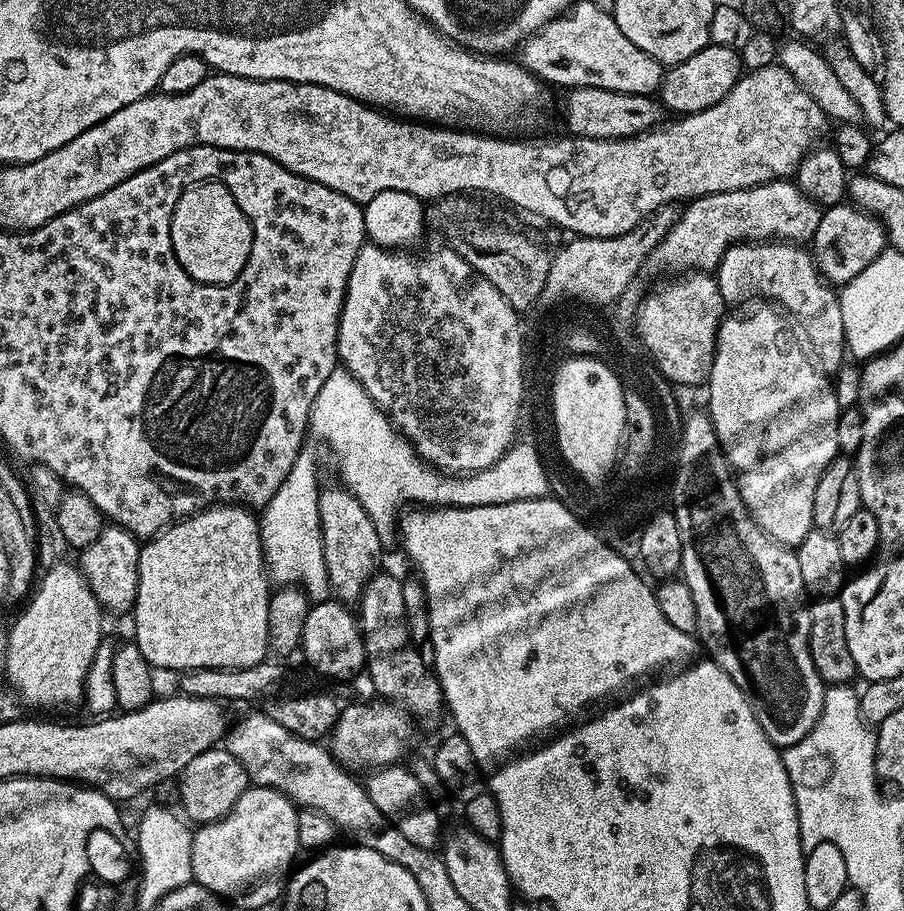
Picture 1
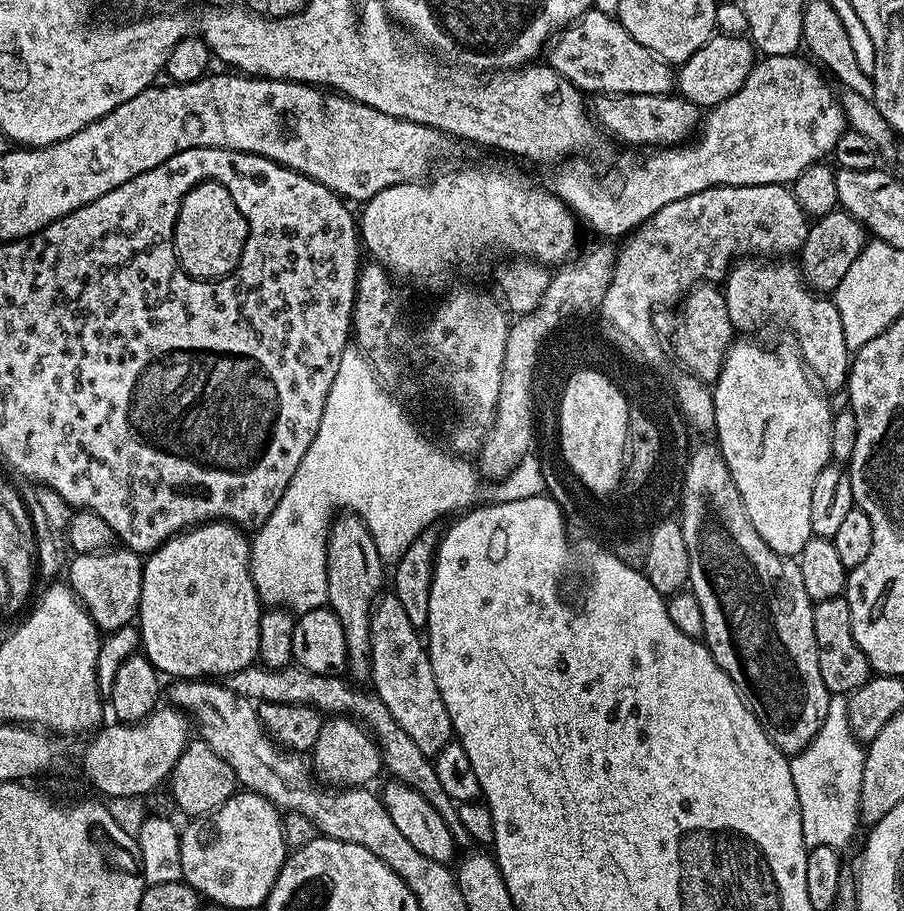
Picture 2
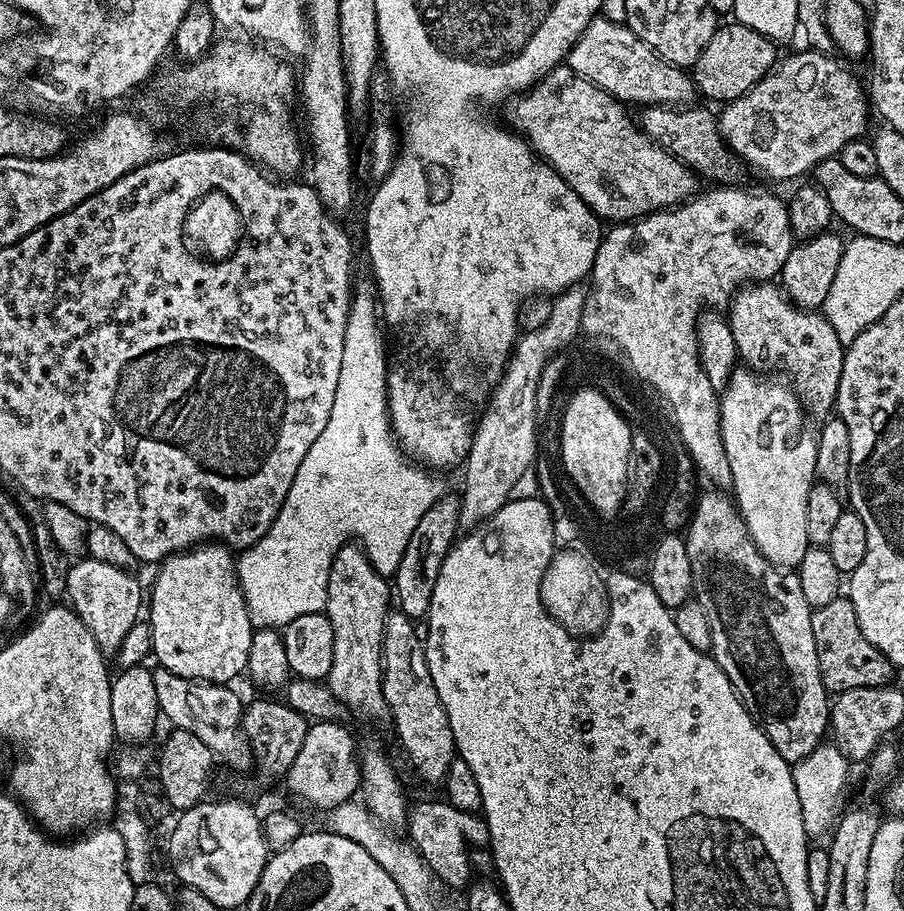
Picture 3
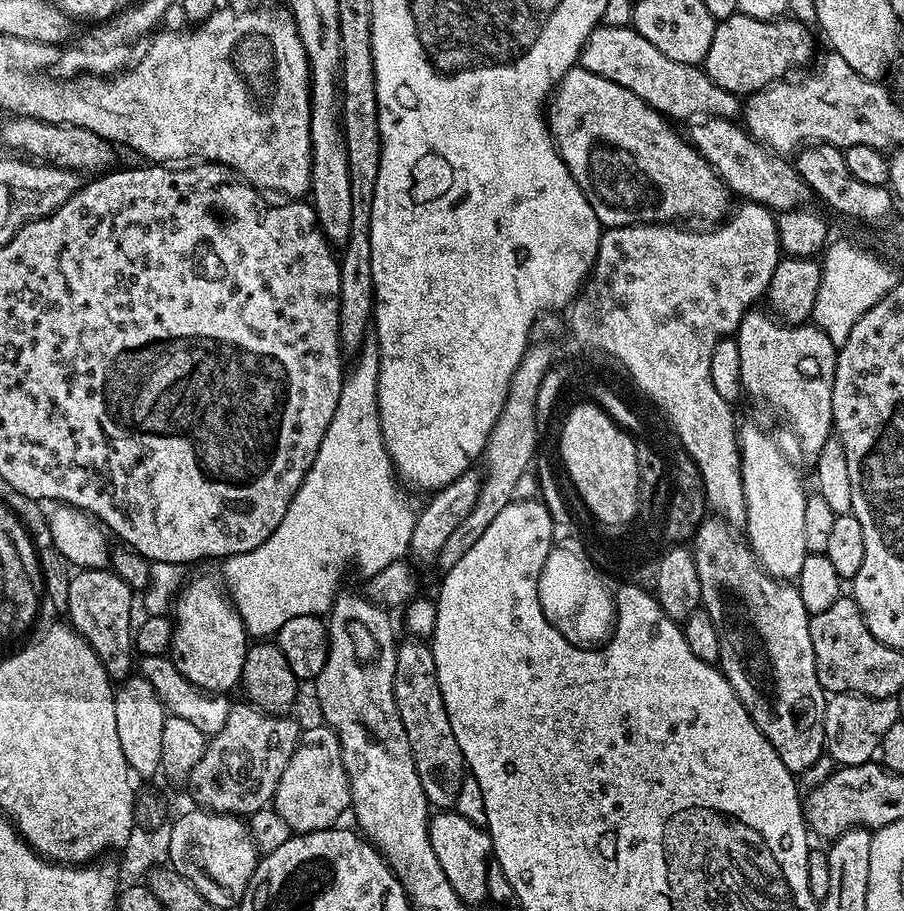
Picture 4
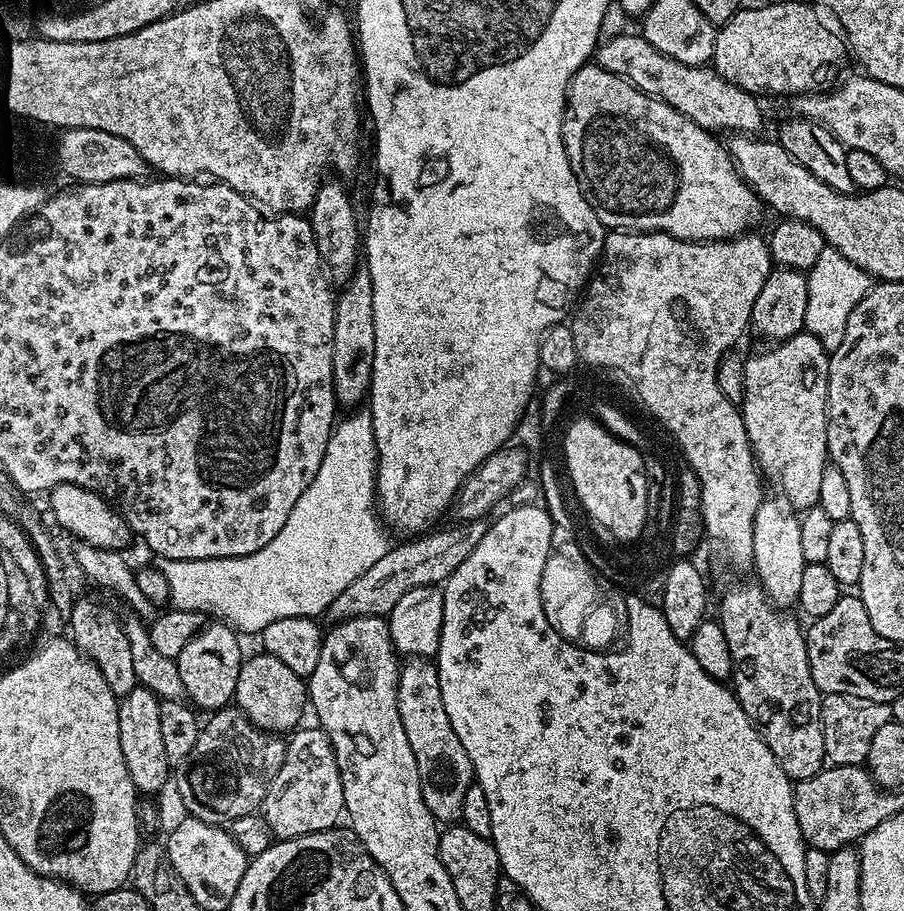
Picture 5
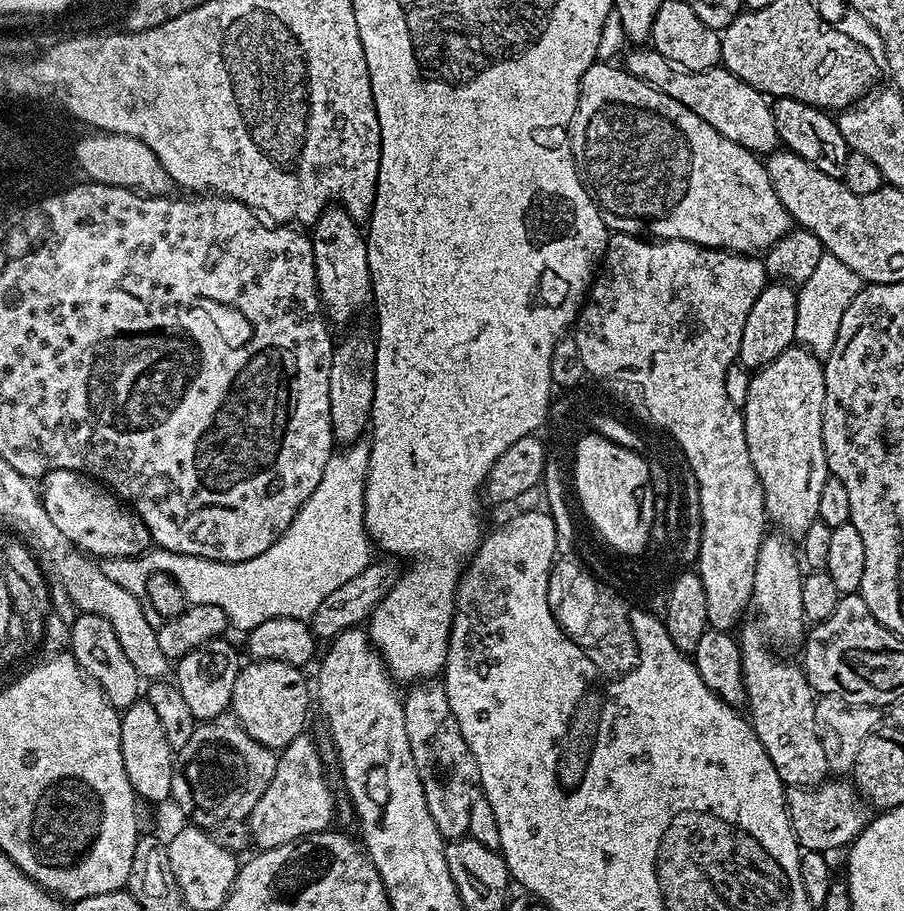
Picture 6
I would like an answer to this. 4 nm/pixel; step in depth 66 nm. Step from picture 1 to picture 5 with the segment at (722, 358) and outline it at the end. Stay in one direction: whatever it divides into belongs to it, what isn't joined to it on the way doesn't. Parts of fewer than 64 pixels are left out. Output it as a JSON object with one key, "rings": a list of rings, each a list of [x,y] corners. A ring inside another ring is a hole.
{"rings":[[[765,498],[758,506],[754,520],[754,554],[752,568],[768,599],[781,610],[788,610],[798,601],[798,589],[802,586],[802,570],[805,563],[802,558],[800,537],[800,516],[783,498]]]}

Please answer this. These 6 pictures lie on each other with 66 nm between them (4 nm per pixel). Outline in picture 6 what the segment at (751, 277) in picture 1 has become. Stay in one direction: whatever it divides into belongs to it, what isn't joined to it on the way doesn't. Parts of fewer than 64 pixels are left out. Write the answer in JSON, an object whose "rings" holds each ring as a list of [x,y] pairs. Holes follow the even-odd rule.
{"rings":[[[793,346],[778,354],[778,358],[774,358],[774,362],[770,362],[765,368],[753,371],[751,378],[746,406],[742,411],[746,450],[764,491],[764,510],[767,519],[771,523],[773,520],[781,528],[777,528],[781,533],[803,538],[806,530],[818,519],[818,502],[821,501],[822,488],[830,477],[822,438],[822,414],[826,394],[824,366],[807,348]]]}

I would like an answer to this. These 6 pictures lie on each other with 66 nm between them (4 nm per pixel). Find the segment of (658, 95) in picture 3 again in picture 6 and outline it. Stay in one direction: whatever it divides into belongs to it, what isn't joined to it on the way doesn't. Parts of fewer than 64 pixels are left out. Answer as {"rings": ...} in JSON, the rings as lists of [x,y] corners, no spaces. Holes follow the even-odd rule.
{"rings":[[[636,46],[631,50],[633,52],[622,60],[630,75],[654,86],[654,90],[662,90],[662,94],[670,94],[670,98],[674,98],[674,102],[682,102],[686,110],[694,110],[702,122],[710,122],[710,126],[714,126],[718,134],[730,138],[730,142],[738,142],[738,146],[757,154],[771,154],[781,147],[771,103],[764,93],[742,82],[742,78],[735,76],[729,68],[717,66],[701,72],[686,72],[658,54],[656,48]]]}

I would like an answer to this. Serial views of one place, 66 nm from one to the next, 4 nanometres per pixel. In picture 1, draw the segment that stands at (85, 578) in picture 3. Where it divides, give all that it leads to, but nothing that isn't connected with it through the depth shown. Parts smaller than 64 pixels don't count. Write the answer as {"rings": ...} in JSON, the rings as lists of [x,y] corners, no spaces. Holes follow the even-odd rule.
{"rings":[[[105,523],[104,529],[90,542],[90,546],[79,549],[78,567],[86,578],[90,590],[96,595],[101,609],[108,612],[131,613],[136,607],[138,594],[138,558],[141,541],[121,524]]]}

